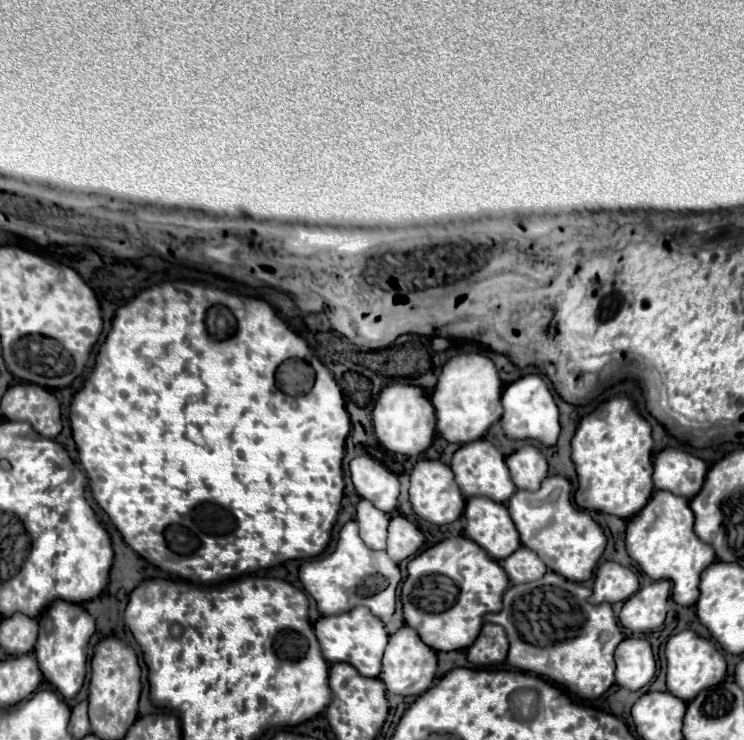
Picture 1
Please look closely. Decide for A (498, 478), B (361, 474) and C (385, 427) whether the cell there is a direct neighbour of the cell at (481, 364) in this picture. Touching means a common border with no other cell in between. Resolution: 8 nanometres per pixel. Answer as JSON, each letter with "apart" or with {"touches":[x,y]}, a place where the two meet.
{"A":{"touches":[471,441]},"B":"apart","C":{"touches":[435,413]}}

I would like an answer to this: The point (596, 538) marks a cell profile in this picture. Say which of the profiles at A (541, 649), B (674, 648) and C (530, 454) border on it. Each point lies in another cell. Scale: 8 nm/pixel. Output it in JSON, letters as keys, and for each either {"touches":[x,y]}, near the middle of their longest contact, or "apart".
{"A":{"touches":[564,576]},"B":"apart","C":{"touches":[534,489]}}

